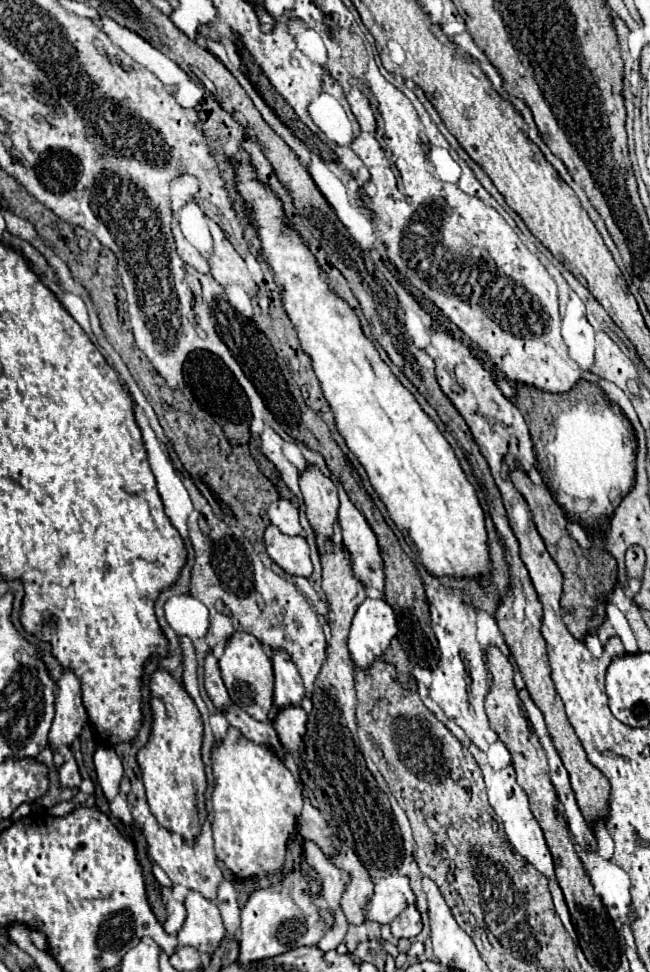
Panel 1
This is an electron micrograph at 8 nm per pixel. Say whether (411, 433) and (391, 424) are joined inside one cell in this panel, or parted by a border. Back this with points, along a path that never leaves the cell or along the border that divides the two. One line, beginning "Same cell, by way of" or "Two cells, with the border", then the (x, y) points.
Same cell, by way of (401, 426)

